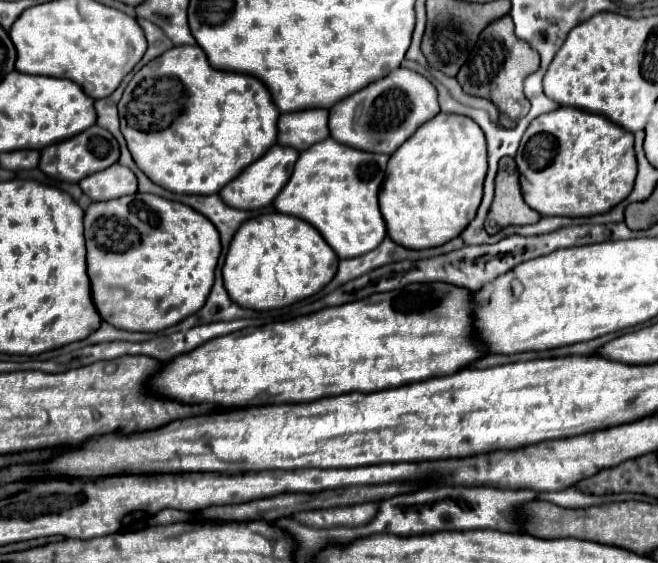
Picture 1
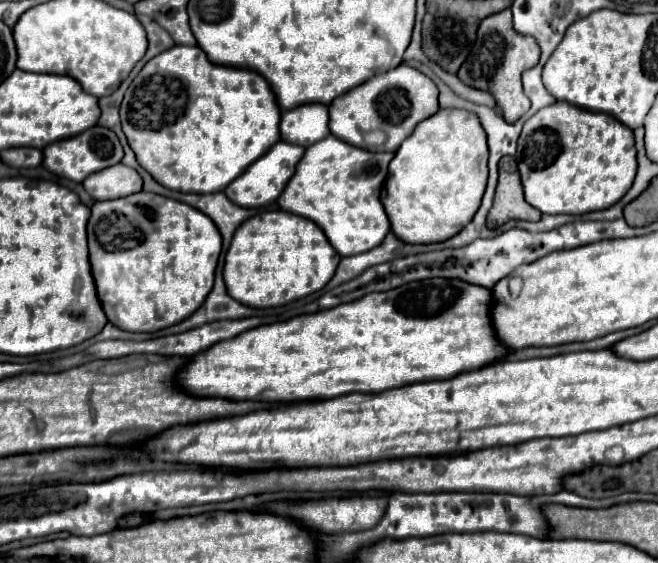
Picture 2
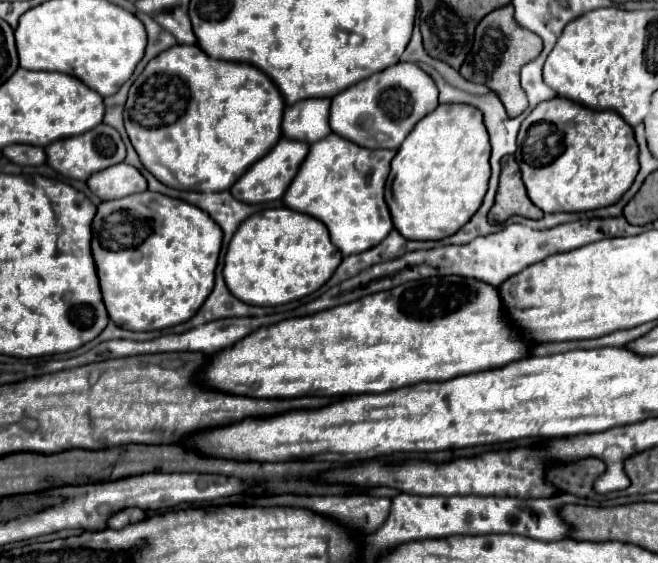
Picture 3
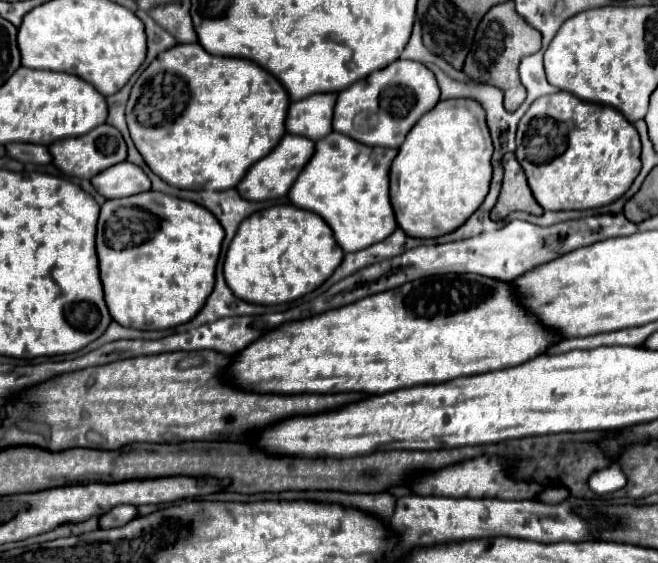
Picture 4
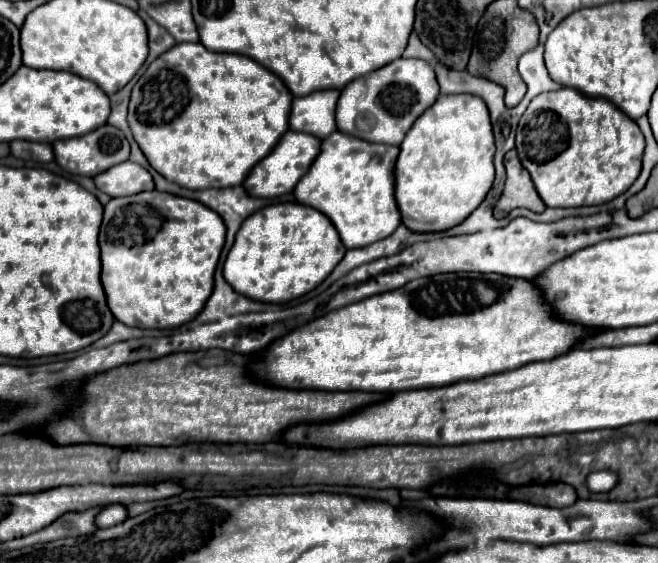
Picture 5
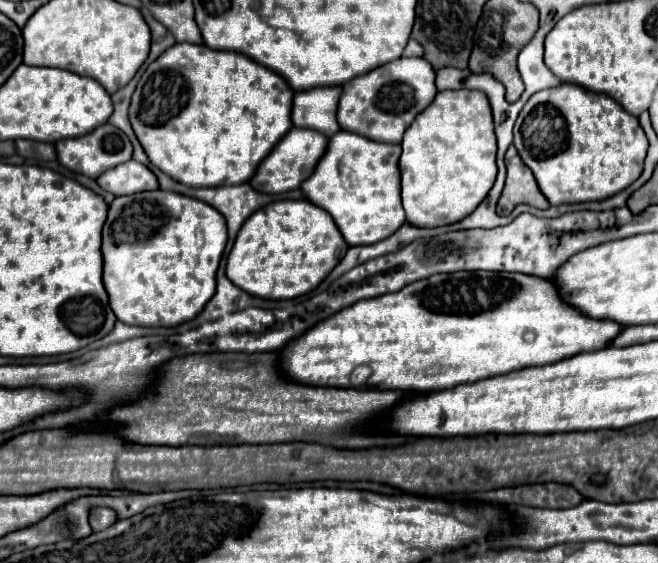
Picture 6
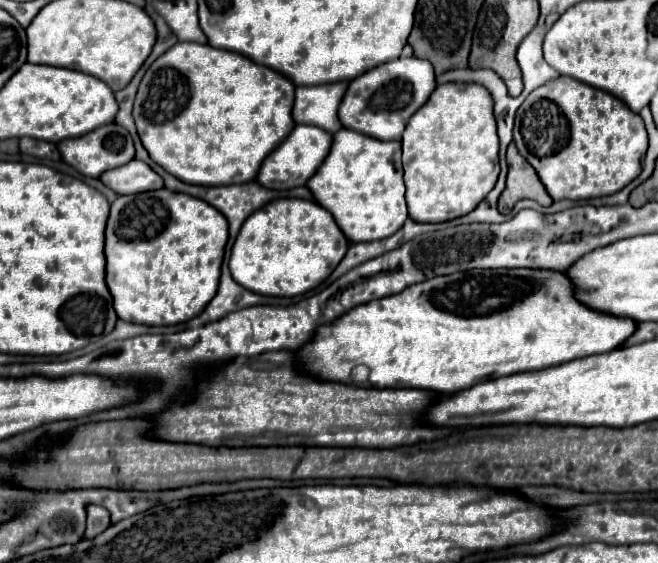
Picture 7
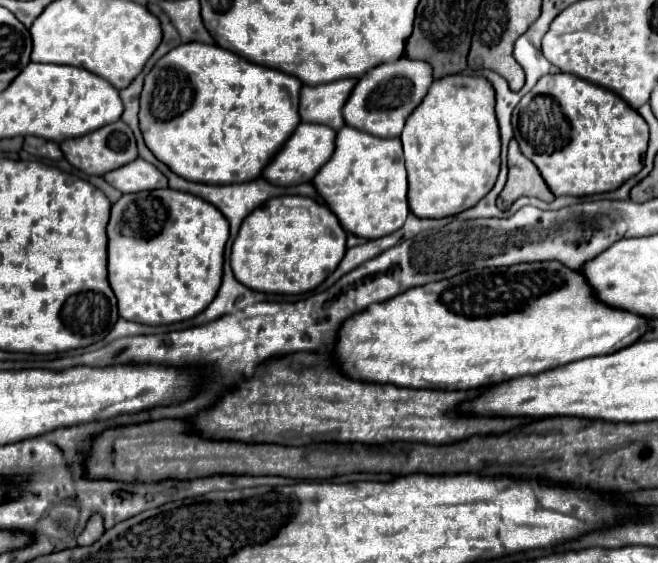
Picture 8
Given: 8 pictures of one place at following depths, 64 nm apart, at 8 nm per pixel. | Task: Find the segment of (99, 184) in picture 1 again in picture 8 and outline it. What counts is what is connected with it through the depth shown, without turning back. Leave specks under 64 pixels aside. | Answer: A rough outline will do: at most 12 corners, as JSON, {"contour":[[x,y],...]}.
{"contour":[[136,158],[104,180],[122,194],[168,186],[166,176]]}

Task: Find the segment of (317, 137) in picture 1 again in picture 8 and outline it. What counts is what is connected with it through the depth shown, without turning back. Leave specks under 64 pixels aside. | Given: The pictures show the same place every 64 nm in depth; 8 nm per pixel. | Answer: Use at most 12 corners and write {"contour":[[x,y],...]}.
{"contour":[[356,80],[300,88],[300,120],[344,126]]}

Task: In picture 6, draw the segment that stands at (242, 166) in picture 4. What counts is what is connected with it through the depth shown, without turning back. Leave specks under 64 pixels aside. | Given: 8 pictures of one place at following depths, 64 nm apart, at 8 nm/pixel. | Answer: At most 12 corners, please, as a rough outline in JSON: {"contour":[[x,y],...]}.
{"contour":[[182,42],[130,102],[148,160],[244,184],[292,128],[294,90]]}

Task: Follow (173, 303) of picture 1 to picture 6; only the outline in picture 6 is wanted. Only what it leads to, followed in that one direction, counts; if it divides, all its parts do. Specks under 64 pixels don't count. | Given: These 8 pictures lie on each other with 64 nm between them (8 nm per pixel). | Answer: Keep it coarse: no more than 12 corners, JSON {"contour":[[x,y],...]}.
{"contour":[[176,192],[114,198],[116,318],[172,328],[216,288],[224,216]]}

